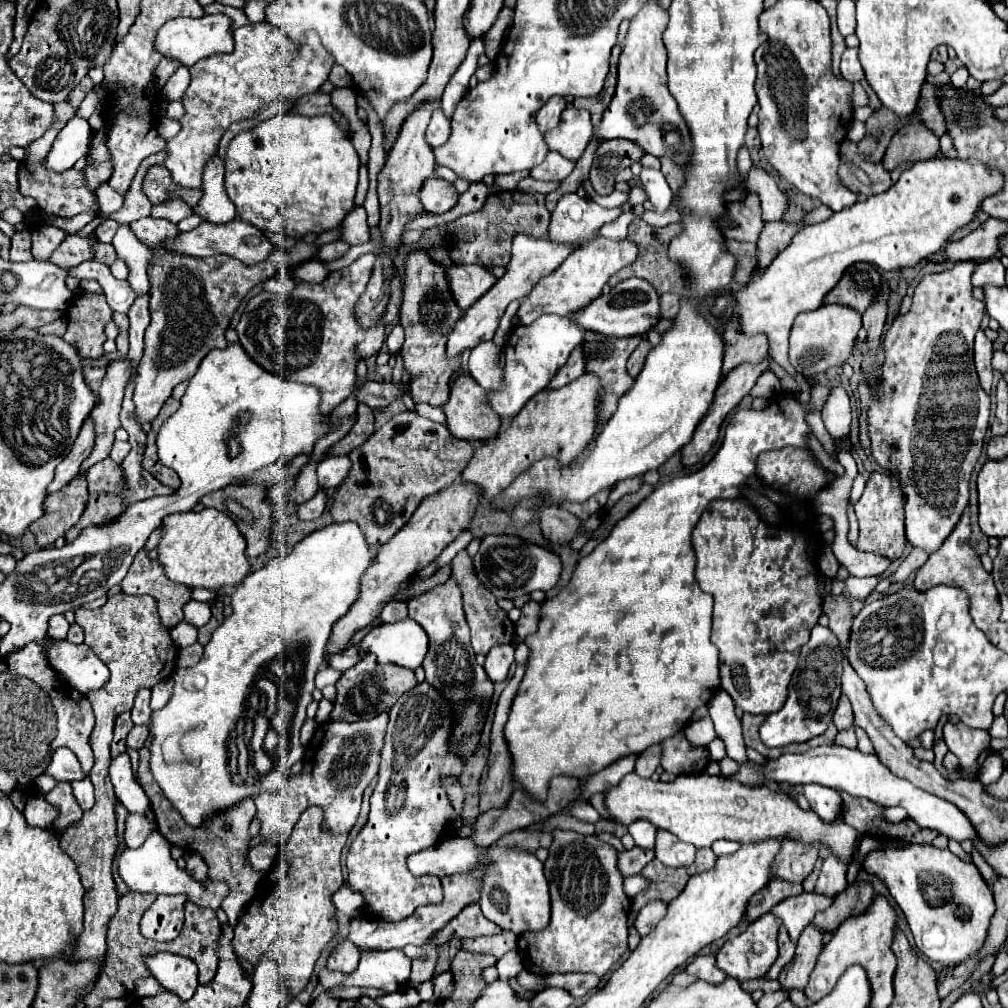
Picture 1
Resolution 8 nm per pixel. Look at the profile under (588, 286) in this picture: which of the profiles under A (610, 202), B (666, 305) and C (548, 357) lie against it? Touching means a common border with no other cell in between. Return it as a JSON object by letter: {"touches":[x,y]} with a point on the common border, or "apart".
{"A":"apart","B":"apart","C":{"touches":[551,313]}}

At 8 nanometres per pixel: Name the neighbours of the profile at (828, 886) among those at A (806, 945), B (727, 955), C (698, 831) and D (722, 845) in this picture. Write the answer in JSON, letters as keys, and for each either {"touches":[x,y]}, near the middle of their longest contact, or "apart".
{"A":"apart","B":"apart","C":{"touches":[840,857]},"D":"apart"}

